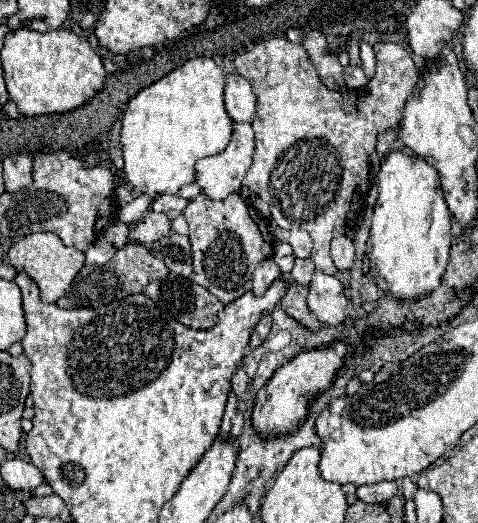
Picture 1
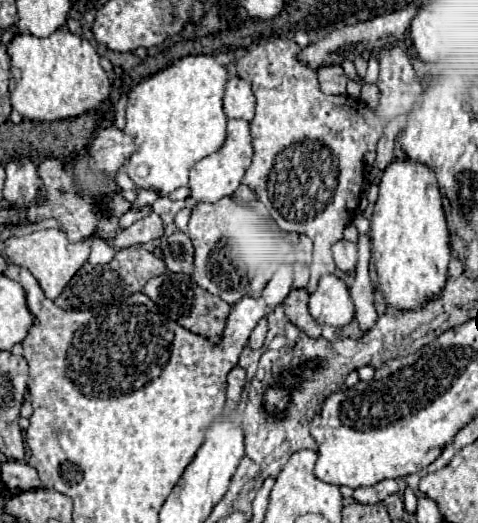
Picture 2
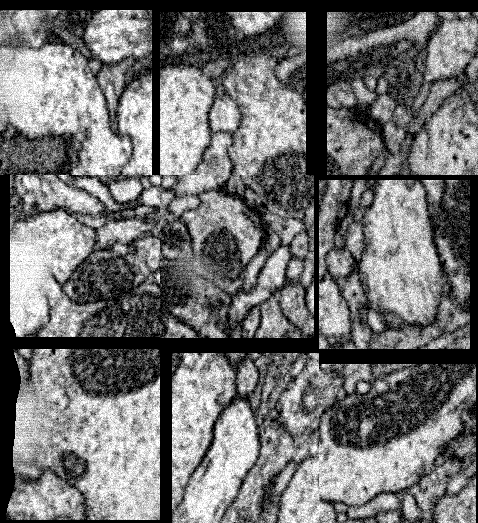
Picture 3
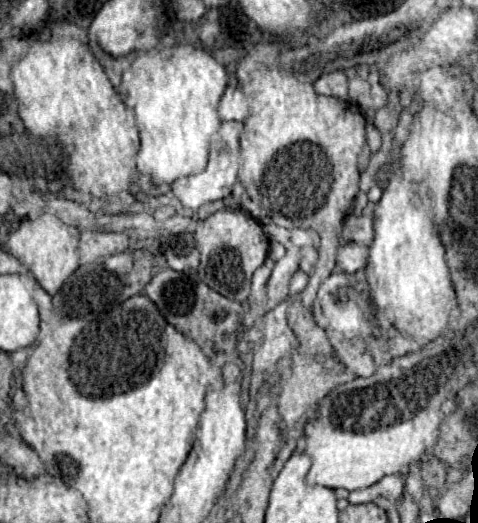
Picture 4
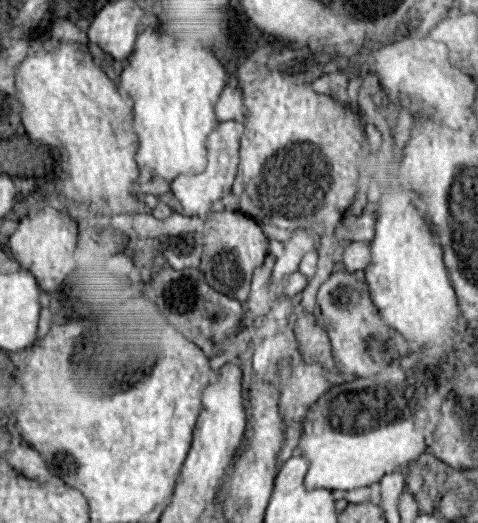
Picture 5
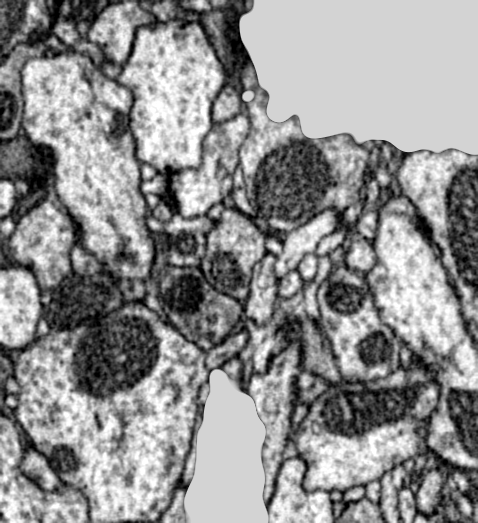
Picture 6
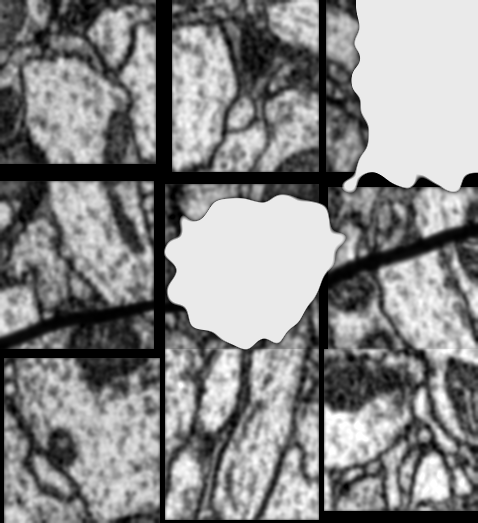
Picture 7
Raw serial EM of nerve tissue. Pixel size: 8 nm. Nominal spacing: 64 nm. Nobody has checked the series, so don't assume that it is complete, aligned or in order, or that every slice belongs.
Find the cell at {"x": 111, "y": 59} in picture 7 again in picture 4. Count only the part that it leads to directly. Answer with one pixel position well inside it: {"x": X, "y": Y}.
{"x": 127, "y": 25}

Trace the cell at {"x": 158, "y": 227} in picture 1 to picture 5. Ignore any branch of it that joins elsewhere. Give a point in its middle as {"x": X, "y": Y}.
{"x": 90, "y": 255}

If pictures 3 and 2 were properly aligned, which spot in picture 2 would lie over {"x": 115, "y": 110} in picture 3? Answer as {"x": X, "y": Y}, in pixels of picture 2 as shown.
{"x": 123, "y": 101}

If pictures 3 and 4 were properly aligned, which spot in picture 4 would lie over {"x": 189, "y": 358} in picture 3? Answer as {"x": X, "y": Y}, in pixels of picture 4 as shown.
{"x": 177, "y": 354}

